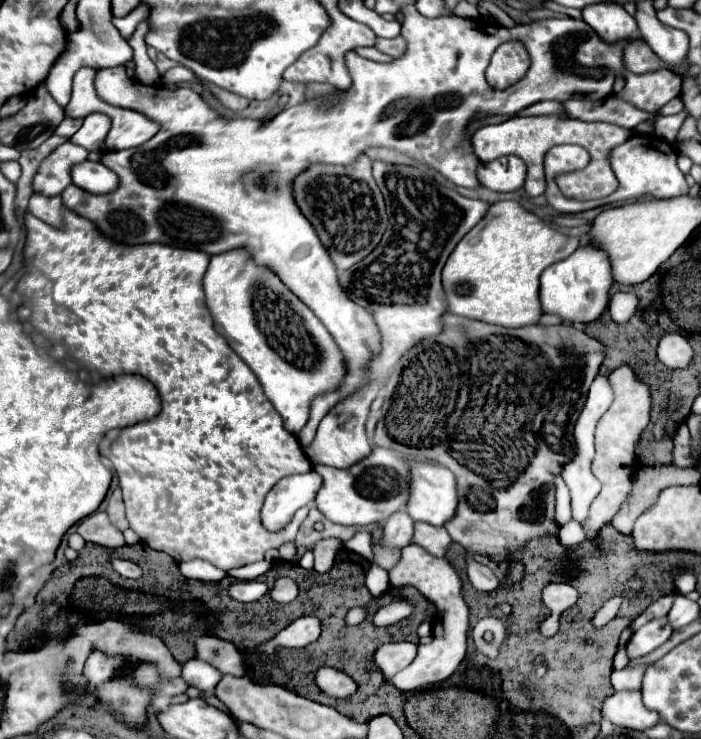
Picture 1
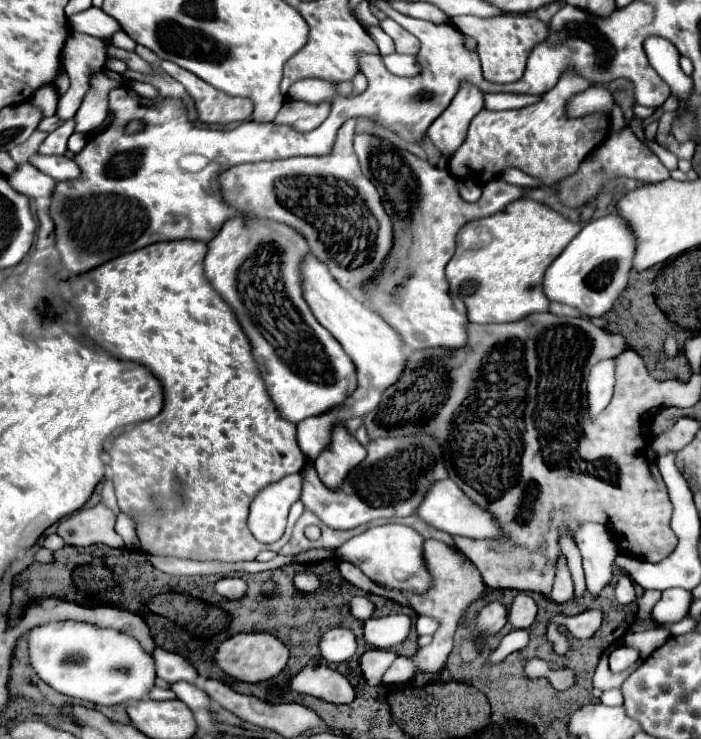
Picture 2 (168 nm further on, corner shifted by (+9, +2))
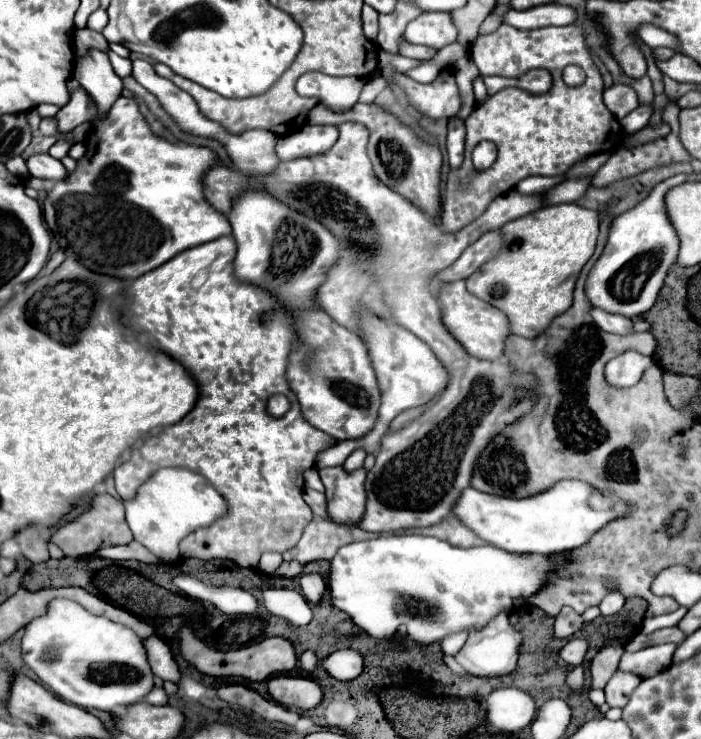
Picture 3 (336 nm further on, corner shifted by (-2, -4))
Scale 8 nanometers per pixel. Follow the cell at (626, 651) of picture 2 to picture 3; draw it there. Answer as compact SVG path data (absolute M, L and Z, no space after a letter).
M617 670L615 676L605 686L605 702L611 708L623 708L627 704L629 696L631 696L631 692L637 688L639 682L641 682L639 676Z

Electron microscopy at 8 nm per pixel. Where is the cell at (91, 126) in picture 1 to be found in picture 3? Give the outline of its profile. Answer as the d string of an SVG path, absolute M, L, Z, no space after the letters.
M91 50L77 58L71 78L77 80L93 96L101 116L111 108L111 104L121 96L123 90L123 82L113 72L105 52Z

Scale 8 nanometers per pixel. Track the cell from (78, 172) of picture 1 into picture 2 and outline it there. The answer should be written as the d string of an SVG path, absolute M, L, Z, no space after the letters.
M34 154L30 160L38 170L52 176L54 180L76 180L80 178L80 166L66 156L40 156Z

